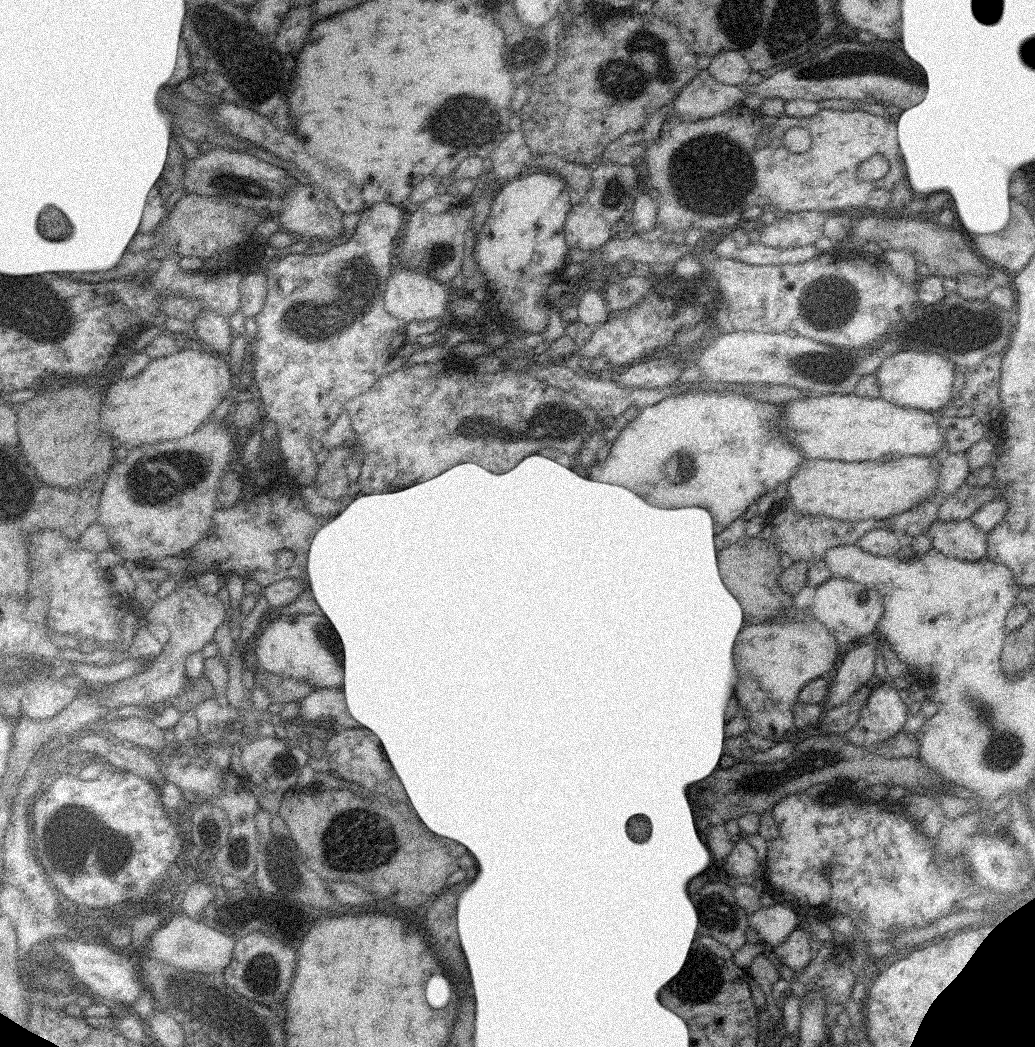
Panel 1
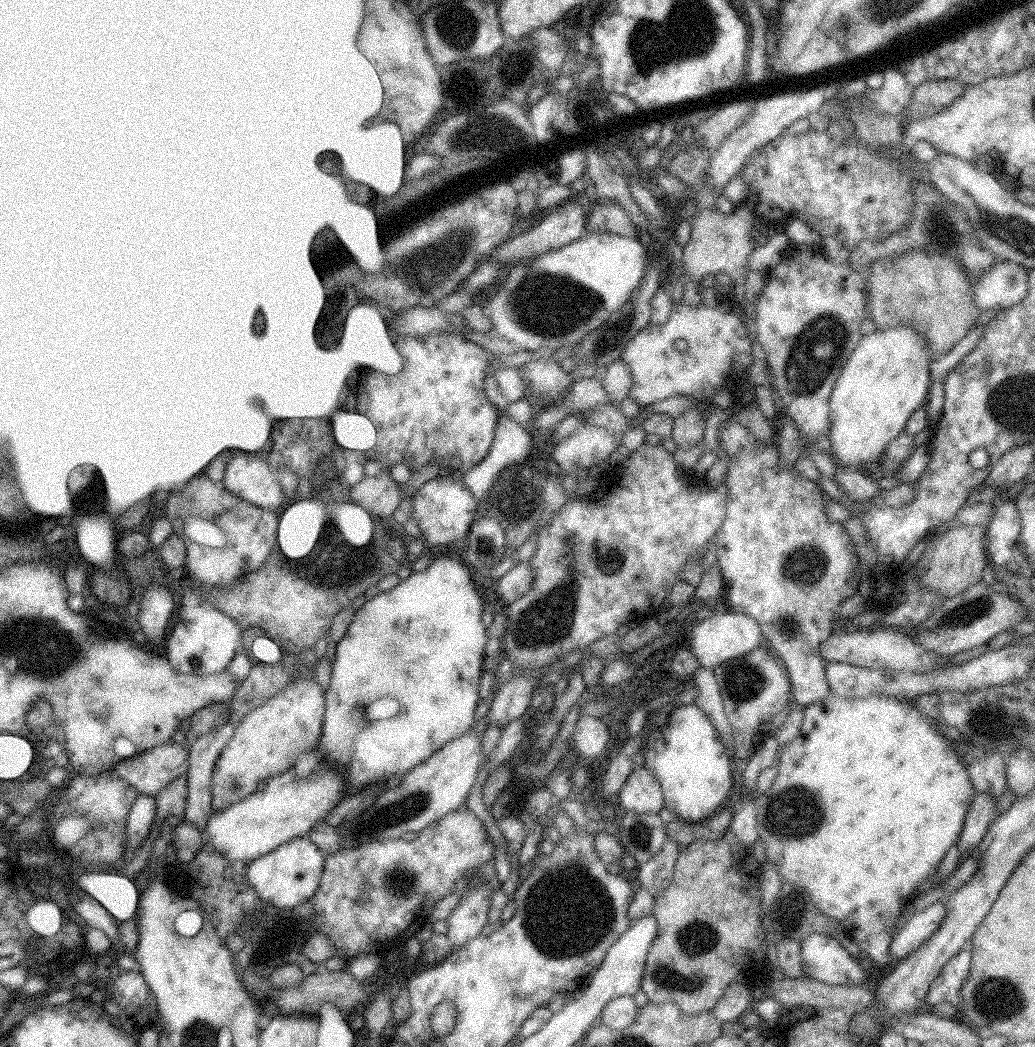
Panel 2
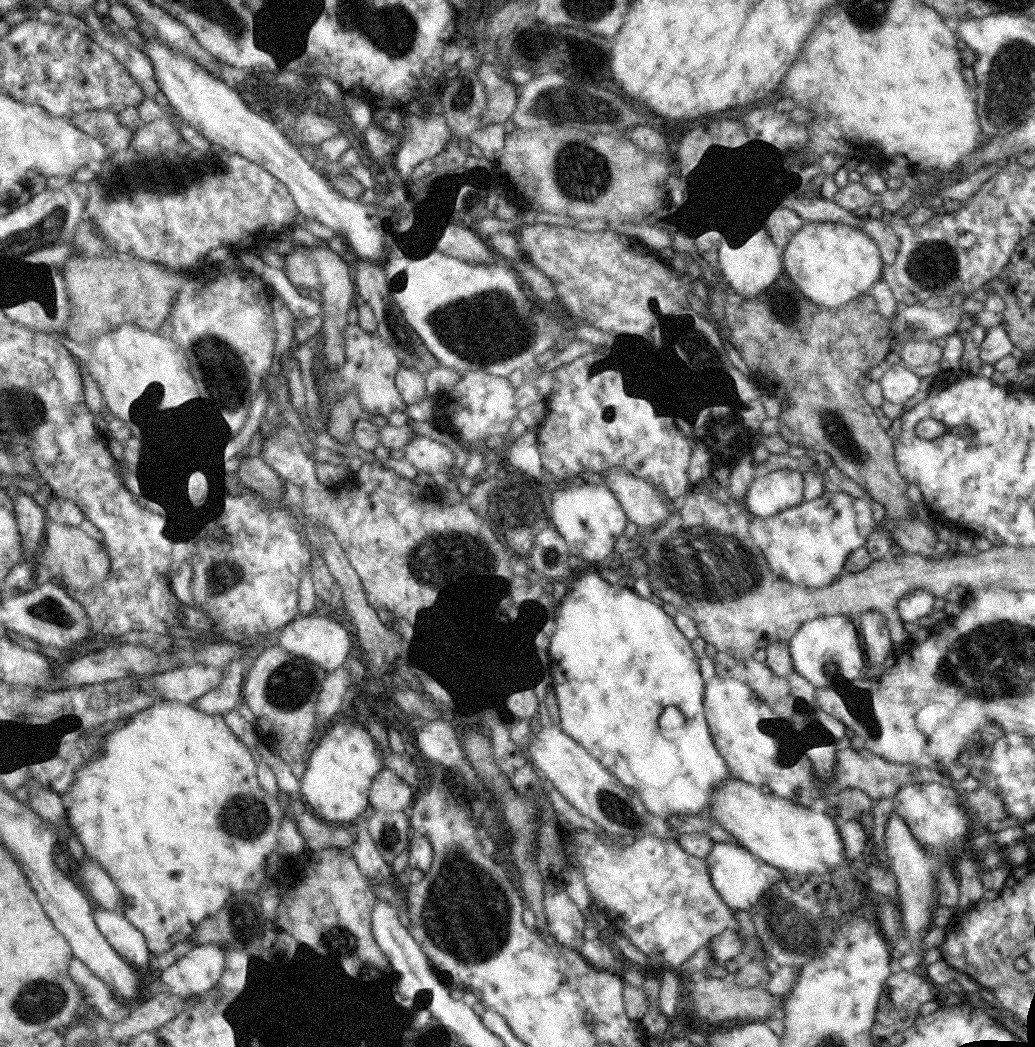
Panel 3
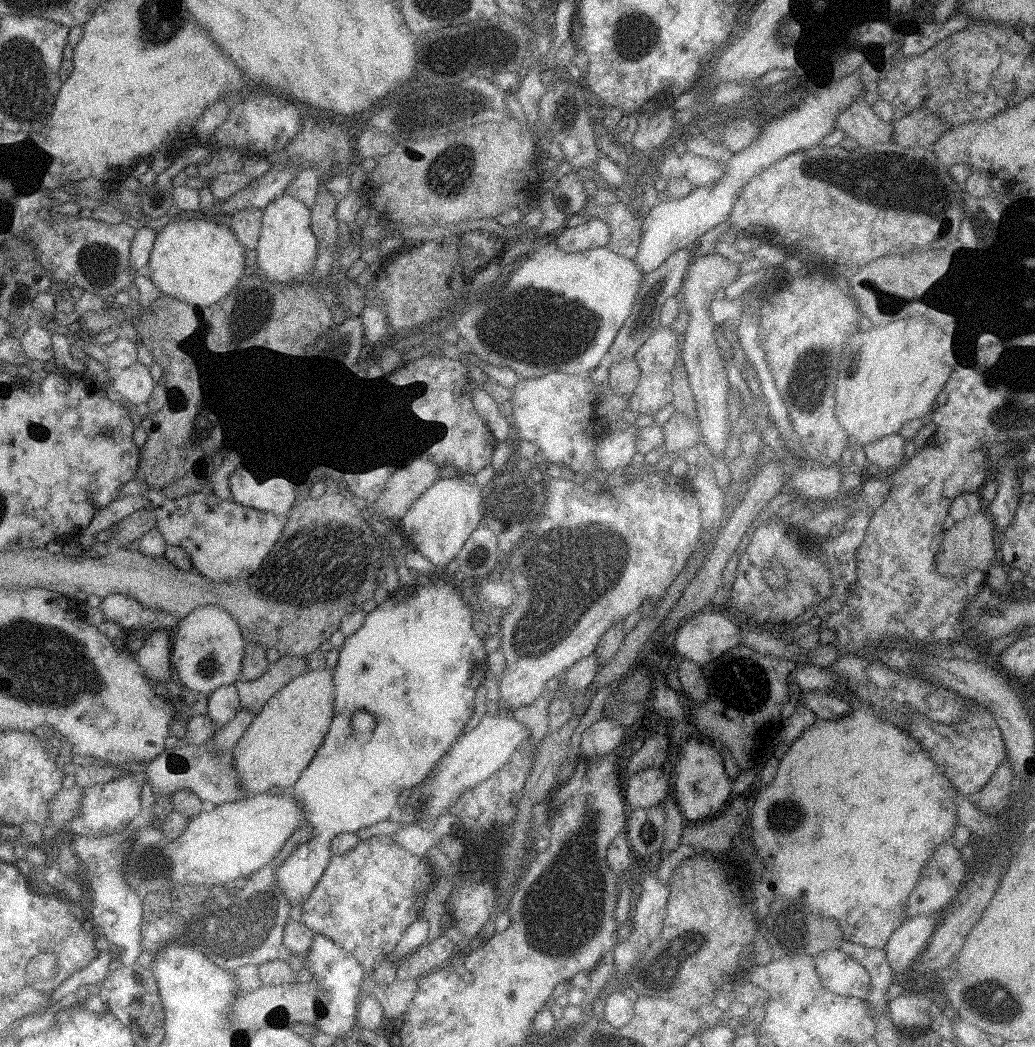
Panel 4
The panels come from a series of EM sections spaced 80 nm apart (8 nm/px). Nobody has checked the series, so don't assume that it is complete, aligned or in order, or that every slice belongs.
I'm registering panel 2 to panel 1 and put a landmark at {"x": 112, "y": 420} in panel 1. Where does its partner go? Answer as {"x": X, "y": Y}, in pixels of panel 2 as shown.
{"x": 901, "y": 357}

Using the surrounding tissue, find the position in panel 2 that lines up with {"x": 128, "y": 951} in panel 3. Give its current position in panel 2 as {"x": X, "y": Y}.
{"x": 905, "y": 949}

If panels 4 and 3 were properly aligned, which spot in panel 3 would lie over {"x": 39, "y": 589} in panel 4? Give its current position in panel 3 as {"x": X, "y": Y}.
{"x": 995, "y": 589}

